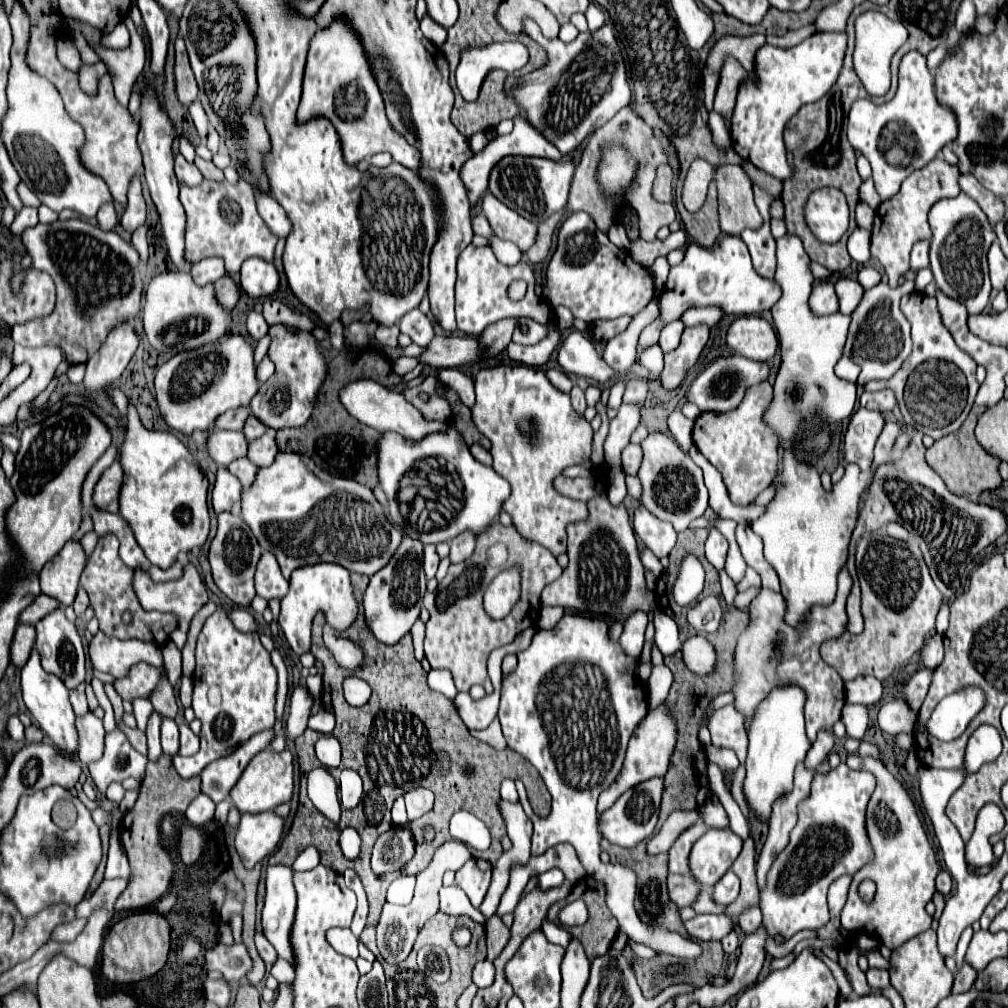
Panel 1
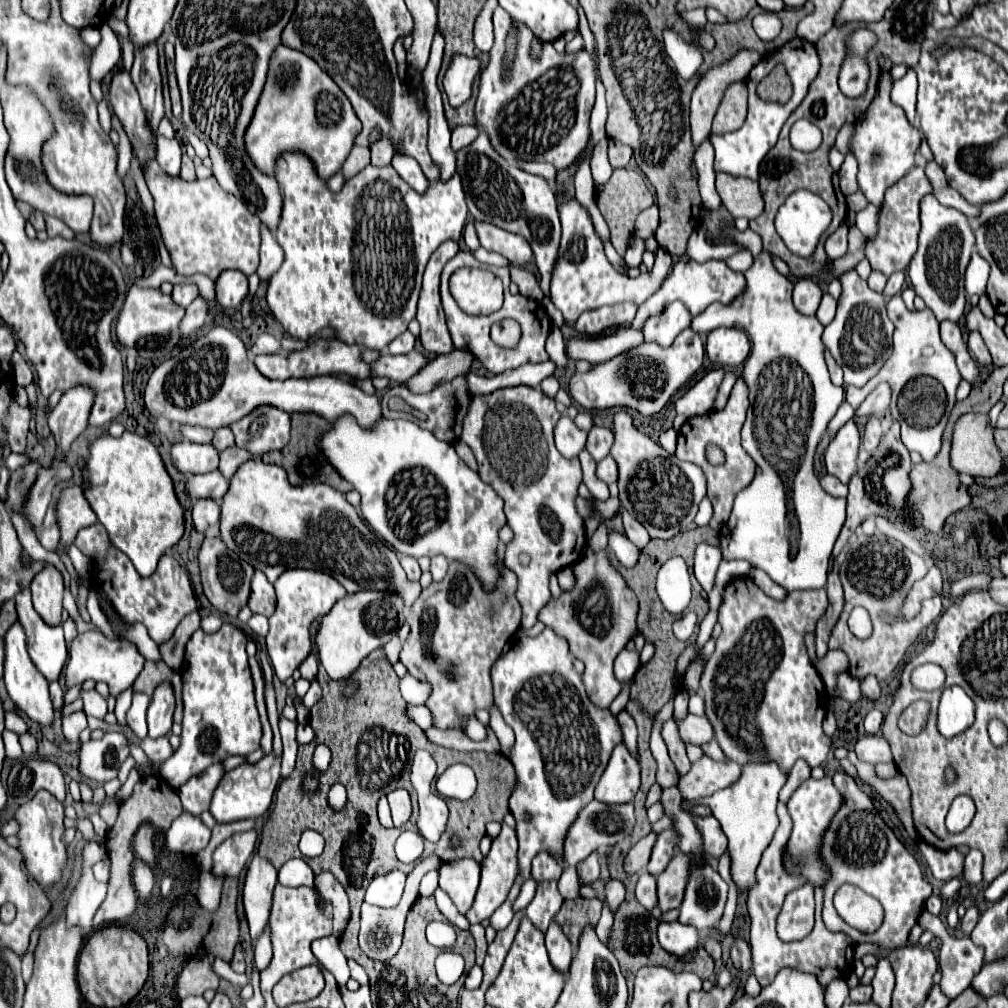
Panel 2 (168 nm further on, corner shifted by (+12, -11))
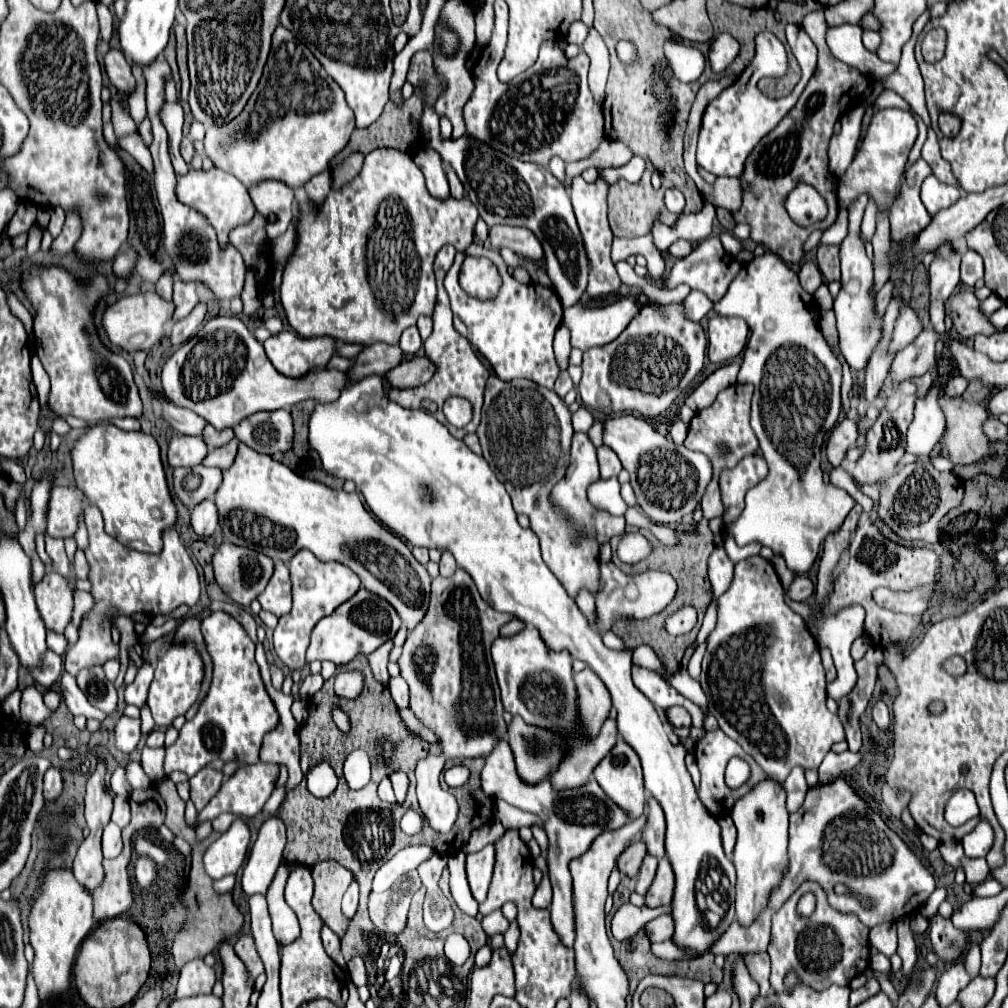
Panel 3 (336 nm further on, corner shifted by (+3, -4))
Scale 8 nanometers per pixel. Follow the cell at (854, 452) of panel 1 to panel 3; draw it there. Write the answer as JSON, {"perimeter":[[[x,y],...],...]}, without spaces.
{"perimeter":[[[843,419],[831,431],[829,441],[827,441],[827,457],[833,467],[841,465],[841,461],[847,455],[847,449],[857,443],[857,435],[859,435],[859,429],[857,429],[857,421],[853,419]]]}

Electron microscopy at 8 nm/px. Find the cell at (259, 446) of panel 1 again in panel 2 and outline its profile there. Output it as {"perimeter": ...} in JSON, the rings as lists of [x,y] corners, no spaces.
{"perimeter":[[[232,446],[232,448],[220,452],[220,466],[218,466],[218,470],[224,474],[224,478],[230,480],[234,476],[234,472],[238,470],[238,466],[242,462],[246,462],[246,460],[254,460],[254,456],[248,454],[246,450],[242,450],[242,448]]]}

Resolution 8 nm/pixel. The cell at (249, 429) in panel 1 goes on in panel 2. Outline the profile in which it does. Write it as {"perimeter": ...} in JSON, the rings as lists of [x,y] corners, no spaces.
{"perimeter":[[[218,428],[218,430],[214,432],[214,438],[212,438],[210,444],[216,446],[218,452],[224,450],[224,448],[228,448],[228,446],[232,446],[232,444],[234,444],[234,434],[232,434],[232,430],[230,430],[230,428]]]}

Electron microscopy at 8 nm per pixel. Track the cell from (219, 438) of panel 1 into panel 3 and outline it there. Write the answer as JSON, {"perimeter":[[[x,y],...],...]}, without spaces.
{"perimeter":[[[177,435],[169,443],[167,461],[171,467],[193,467],[199,465],[207,453],[209,449],[201,437]]]}

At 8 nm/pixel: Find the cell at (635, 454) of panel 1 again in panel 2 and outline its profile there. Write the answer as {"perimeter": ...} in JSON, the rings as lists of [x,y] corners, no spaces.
{"perimeter":[[[606,456],[604,460],[598,462],[596,476],[598,476],[600,480],[604,480],[606,484],[612,484],[612,482],[618,480],[618,466],[616,466],[616,462],[614,462],[612,456]]]}

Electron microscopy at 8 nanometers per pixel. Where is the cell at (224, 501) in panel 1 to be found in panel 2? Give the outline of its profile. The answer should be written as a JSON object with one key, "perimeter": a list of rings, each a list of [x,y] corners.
{"perimeter":[[[196,500],[192,506],[192,522],[198,532],[206,532],[208,526],[218,524],[220,520],[220,504],[216,500]]]}

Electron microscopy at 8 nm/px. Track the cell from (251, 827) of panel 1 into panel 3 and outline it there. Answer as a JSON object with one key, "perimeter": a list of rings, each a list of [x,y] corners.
{"perimeter":[[[237,819],[229,831],[225,831],[207,851],[203,857],[205,871],[211,879],[221,879],[229,873],[237,873],[249,853],[251,843],[251,829],[243,819]]]}

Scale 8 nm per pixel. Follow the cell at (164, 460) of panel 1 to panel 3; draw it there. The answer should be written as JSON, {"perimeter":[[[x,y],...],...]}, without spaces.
{"perimeter":[[[113,423],[93,425],[73,447],[73,471],[77,487],[89,503],[97,505],[105,519],[105,531],[129,549],[157,555],[163,549],[163,533],[177,525],[177,507],[167,487],[159,443],[143,431],[123,431]]]}

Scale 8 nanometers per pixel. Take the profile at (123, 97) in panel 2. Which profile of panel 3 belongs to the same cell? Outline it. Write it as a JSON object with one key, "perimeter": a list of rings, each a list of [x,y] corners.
{"perimeter":[[[109,49],[109,53],[105,55],[105,69],[107,69],[107,75],[111,79],[111,83],[123,91],[127,97],[135,91],[135,77],[131,73],[131,65],[127,63],[125,55],[119,51],[119,49]]]}

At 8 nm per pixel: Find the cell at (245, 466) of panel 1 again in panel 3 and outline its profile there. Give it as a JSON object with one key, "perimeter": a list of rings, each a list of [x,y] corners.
{"perimeter":[[[195,465],[191,469],[175,469],[175,495],[187,505],[195,507],[205,499],[213,499],[223,481],[223,471],[217,467]]]}

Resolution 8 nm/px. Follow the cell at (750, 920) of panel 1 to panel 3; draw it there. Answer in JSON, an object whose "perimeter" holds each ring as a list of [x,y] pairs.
{"perimeter":[[[745,953],[743,961],[751,973],[751,977],[759,983],[761,995],[769,995],[769,955],[767,953]]]}

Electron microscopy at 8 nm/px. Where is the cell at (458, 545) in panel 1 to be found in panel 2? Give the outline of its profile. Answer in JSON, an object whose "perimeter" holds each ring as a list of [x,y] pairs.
{"perimeter":[[[434,556],[432,566],[430,566],[434,582],[440,582],[446,576],[446,570],[448,570],[448,560],[444,556]]]}

